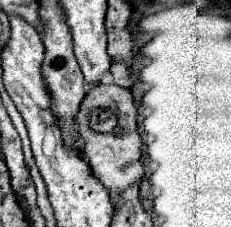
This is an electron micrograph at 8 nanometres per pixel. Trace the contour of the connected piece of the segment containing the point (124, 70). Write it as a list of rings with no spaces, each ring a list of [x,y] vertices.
[[[114,63],[114,65],[110,67],[110,73],[112,73],[116,85],[132,87],[132,79],[130,79],[130,75],[128,75],[128,67],[124,67],[124,65],[120,65],[120,63]]]

